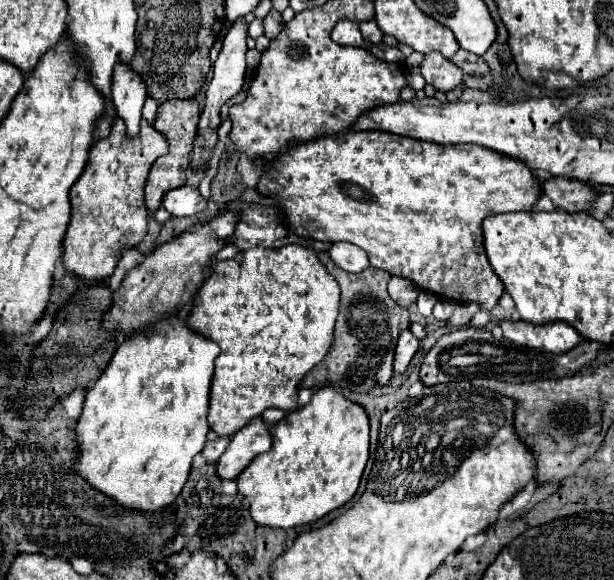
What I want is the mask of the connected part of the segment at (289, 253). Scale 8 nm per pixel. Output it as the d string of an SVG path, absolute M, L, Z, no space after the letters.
M289 244L279 250L253 248L239 252L231 260L213 264L209 278L193 298L189 328L213 338L221 346L215 362L215 376L209 400L209 426L219 436L231 436L267 408L295 410L297 386L301 378L317 366L333 344L333 328L339 308L339 286L327 272L315 250L301 244Z

